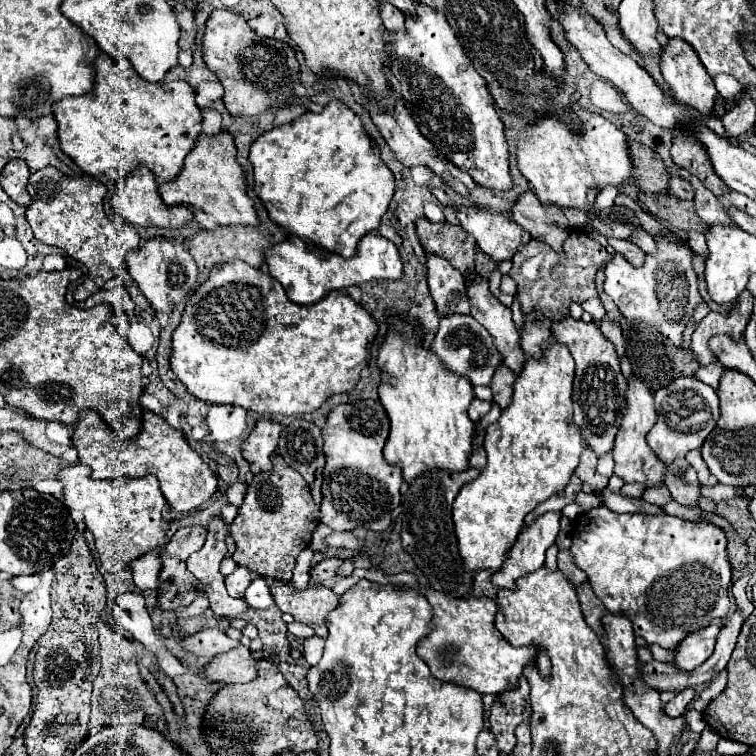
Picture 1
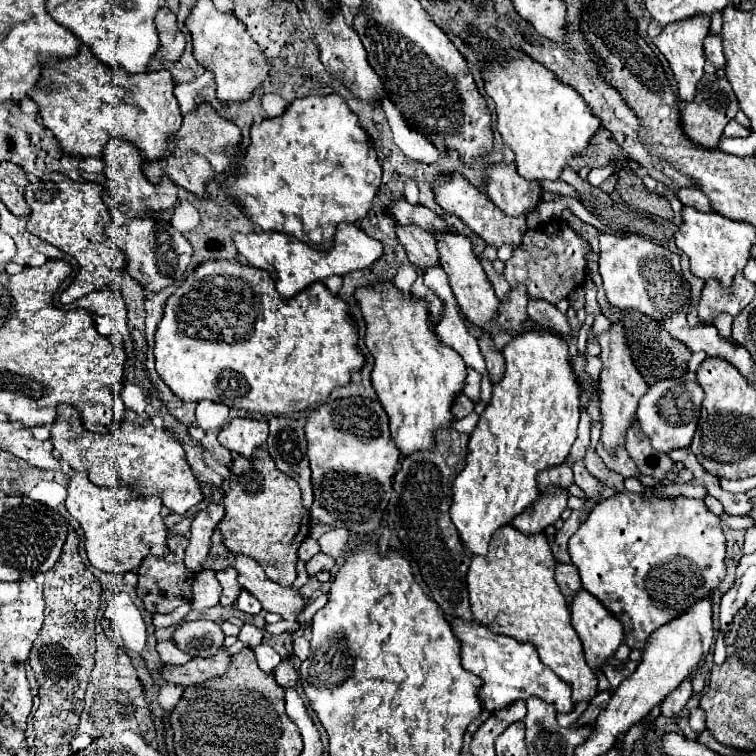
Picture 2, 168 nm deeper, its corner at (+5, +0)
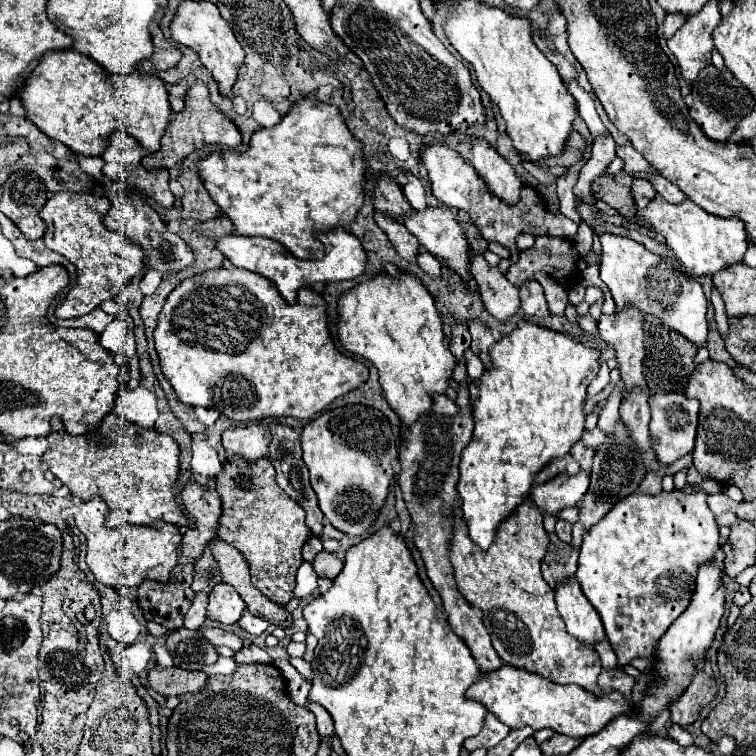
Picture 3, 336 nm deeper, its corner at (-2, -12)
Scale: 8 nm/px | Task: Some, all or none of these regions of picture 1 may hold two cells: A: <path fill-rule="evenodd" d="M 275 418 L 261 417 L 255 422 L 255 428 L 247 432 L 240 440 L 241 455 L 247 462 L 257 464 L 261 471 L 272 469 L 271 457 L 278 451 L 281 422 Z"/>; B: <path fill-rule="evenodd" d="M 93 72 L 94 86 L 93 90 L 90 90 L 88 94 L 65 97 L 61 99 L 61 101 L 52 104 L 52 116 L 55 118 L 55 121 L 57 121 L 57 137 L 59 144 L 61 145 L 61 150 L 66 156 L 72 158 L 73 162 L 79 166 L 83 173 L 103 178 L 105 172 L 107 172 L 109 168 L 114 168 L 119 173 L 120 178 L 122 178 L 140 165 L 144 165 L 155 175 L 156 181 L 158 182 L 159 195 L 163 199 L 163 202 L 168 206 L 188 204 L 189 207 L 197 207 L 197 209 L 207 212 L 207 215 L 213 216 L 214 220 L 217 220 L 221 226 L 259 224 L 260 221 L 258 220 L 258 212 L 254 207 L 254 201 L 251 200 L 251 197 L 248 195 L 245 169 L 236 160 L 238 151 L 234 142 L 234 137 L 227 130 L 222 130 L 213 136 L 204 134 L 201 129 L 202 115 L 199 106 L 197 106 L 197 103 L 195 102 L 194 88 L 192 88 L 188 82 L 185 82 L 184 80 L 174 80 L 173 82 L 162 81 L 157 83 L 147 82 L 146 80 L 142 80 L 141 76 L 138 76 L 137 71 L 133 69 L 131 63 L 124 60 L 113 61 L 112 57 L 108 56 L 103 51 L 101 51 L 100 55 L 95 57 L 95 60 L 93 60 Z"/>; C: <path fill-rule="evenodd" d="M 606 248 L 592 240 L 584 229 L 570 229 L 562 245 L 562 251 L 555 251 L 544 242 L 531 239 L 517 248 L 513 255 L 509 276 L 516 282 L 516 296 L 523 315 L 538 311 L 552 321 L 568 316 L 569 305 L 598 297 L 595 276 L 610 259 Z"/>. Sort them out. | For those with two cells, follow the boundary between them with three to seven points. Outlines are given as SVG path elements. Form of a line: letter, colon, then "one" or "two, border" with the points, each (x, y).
A: one
B: two, border (201, 130), (194, 140), (192, 148), (184, 157), (180, 171), (168, 181), (158, 183)
C: one

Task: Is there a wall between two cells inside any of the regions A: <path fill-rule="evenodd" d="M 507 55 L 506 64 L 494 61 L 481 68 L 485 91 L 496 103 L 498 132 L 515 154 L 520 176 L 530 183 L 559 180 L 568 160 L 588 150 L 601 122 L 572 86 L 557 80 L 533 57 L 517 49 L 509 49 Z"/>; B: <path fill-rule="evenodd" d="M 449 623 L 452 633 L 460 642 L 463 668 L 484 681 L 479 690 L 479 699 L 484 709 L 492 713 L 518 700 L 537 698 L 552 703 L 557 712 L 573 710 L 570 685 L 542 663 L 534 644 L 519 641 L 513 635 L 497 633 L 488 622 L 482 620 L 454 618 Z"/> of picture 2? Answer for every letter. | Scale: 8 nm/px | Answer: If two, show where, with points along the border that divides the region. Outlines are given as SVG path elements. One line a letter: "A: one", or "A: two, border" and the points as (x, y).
A: one
B: one

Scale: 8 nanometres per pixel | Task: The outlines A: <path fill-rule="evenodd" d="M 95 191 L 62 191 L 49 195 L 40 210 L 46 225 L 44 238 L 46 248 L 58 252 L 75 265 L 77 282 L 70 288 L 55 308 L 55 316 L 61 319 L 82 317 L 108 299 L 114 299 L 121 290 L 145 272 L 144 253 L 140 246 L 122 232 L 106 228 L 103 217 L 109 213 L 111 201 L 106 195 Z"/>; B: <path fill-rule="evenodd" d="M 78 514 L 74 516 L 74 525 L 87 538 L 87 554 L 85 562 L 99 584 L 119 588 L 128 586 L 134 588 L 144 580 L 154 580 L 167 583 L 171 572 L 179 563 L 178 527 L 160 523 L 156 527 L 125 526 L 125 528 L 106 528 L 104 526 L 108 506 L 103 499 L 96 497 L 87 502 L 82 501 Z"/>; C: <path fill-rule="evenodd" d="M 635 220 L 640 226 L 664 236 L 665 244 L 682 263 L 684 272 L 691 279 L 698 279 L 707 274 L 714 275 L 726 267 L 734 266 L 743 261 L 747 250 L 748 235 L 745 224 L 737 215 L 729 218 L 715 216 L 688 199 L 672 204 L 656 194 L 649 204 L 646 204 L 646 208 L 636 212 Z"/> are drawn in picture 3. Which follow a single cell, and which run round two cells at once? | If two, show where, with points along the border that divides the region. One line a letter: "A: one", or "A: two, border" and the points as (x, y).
A: one
B: one
C: one

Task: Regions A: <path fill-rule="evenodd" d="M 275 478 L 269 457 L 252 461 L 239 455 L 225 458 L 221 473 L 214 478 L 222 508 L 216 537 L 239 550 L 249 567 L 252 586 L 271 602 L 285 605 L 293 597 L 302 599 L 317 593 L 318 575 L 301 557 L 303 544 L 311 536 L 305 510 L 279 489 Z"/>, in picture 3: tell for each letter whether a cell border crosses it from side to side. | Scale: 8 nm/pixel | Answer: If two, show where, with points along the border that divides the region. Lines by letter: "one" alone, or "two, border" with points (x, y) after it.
A: two, border (304, 561), (296, 570), (294, 596)

